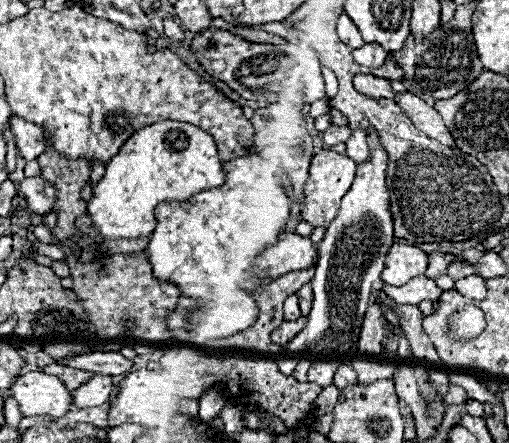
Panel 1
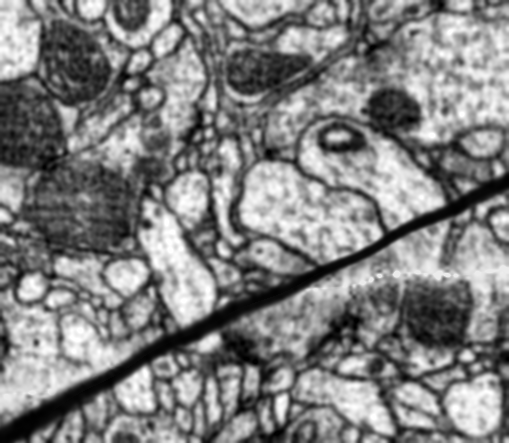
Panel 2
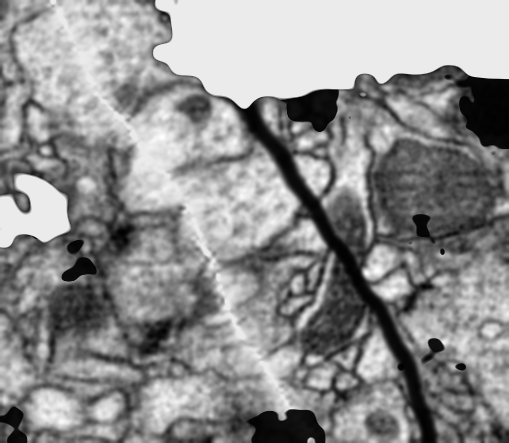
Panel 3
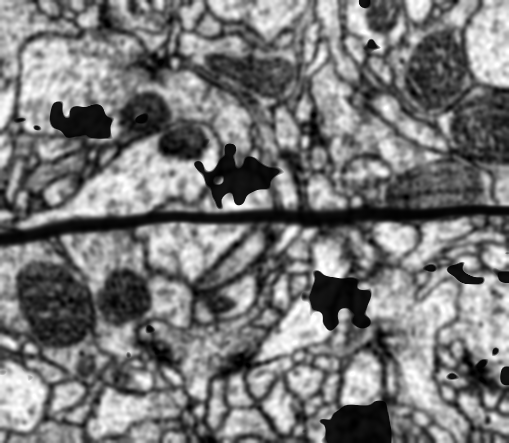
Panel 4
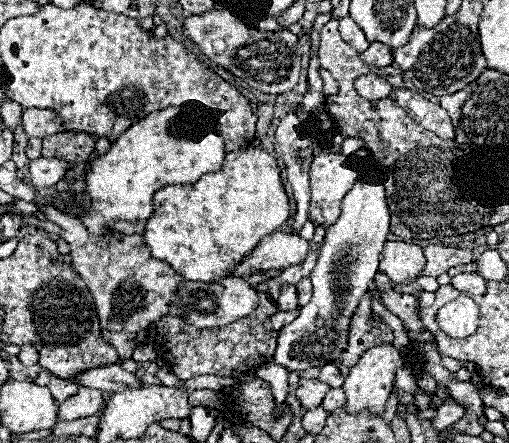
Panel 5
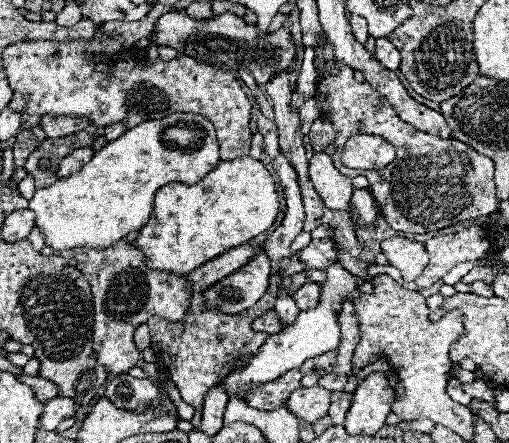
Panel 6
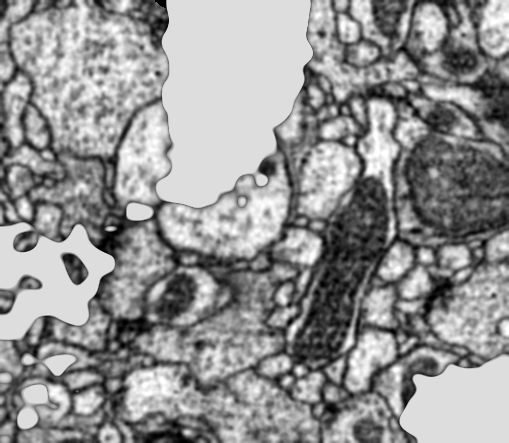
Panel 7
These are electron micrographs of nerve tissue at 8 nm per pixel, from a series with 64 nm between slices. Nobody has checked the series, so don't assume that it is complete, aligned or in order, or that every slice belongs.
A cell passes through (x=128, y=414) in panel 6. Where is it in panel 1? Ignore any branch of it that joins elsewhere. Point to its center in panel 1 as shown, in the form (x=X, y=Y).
(x=260, y=383)

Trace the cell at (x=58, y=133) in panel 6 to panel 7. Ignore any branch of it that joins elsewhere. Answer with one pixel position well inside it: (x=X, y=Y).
(x=37, y=134)

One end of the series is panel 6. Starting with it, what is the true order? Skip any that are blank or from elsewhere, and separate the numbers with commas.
6, 4, 2, 5, 1, 3, 7

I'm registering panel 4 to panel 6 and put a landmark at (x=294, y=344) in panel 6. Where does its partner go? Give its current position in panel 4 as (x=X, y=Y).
(x=288, y=334)

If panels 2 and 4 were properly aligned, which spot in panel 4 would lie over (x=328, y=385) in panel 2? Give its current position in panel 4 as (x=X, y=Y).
(x=152, y=397)

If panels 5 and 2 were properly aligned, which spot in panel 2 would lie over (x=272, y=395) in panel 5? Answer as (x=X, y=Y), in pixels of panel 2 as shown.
(x=220, y=387)

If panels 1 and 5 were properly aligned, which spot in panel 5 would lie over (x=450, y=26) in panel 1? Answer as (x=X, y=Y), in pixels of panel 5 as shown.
(x=456, y=23)

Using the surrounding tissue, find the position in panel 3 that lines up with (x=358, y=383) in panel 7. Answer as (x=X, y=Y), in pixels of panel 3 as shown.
(x=371, y=370)

